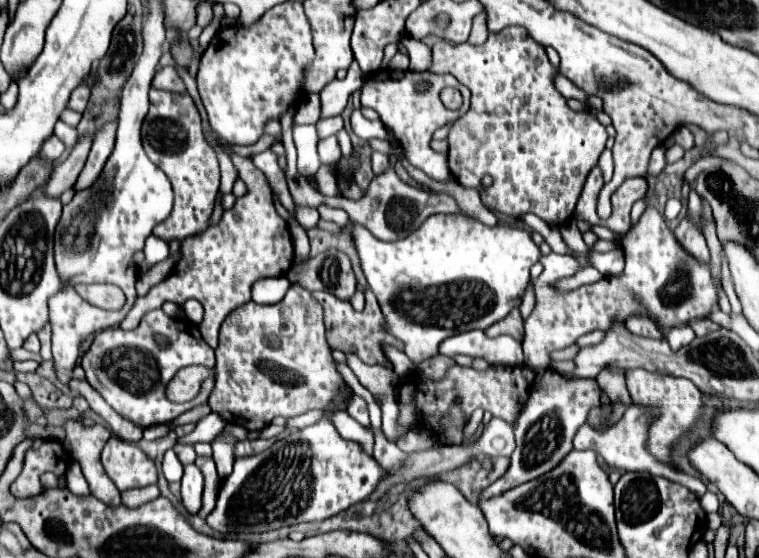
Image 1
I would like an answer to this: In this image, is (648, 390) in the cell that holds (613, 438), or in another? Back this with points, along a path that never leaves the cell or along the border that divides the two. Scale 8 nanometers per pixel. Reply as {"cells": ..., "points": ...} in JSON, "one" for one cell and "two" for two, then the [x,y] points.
{"cells":"two","points":[[630,402],[647,407],[654,413],[654,420],[649,424],[647,448],[662,463],[672,463]]}

